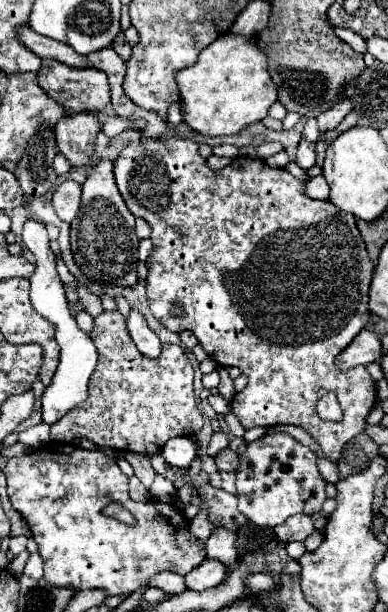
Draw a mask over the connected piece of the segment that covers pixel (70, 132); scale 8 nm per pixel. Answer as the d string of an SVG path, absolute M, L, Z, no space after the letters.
M68 114L54 126L58 150L70 160L72 166L84 166L90 162L100 122L94 114Z

